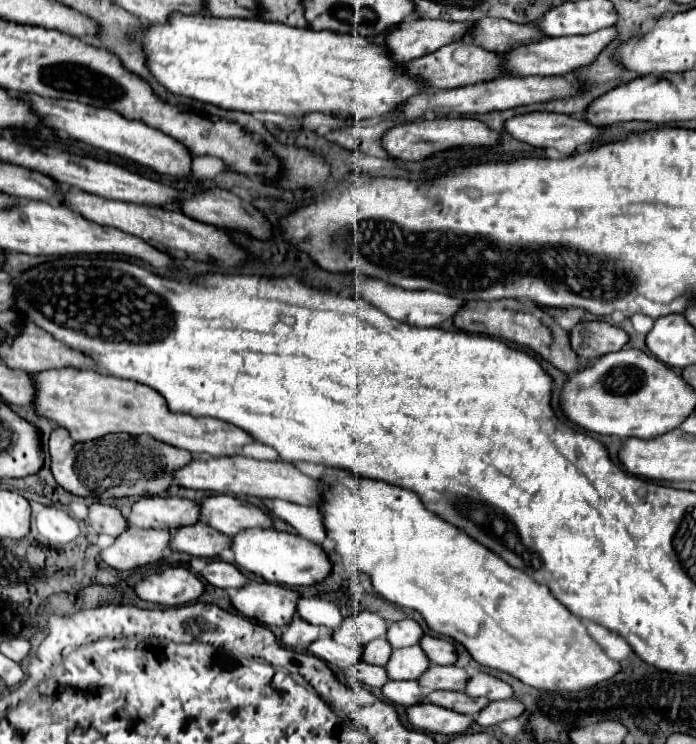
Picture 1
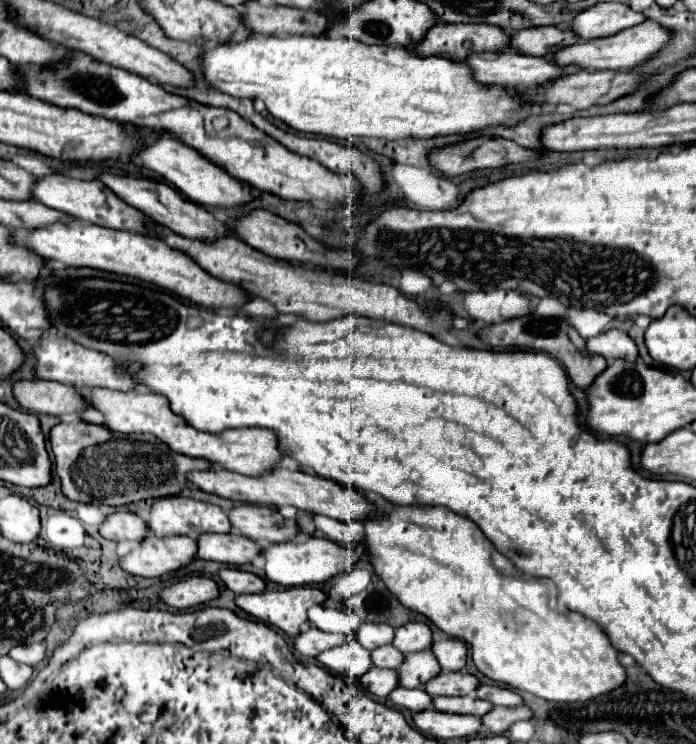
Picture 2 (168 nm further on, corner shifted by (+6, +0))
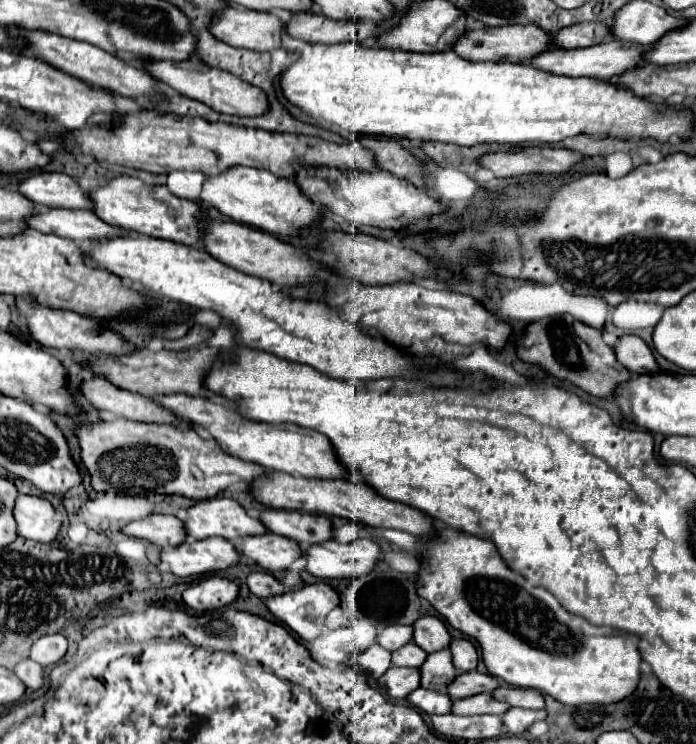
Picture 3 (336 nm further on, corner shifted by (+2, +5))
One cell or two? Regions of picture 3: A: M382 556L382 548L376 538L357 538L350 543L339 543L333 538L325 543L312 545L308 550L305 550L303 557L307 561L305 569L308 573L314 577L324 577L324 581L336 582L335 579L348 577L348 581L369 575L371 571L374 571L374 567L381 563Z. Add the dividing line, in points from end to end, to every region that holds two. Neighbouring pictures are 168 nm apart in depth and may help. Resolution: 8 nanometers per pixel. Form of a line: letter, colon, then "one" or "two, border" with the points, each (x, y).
A: one

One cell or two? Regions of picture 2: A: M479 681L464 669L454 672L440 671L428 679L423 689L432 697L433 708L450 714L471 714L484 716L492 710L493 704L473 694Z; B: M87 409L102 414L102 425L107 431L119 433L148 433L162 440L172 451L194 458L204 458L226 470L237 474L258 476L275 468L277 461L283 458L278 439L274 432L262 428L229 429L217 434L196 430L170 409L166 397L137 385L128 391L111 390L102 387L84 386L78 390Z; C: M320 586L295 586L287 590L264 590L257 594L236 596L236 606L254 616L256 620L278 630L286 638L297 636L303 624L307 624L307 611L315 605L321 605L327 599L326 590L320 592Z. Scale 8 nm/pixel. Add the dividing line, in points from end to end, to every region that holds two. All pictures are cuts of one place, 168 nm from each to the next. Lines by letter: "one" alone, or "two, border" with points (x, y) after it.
A: two, border (472, 694), (468, 693), (458, 696), (434, 695), (432, 697)
B: one
C: one

